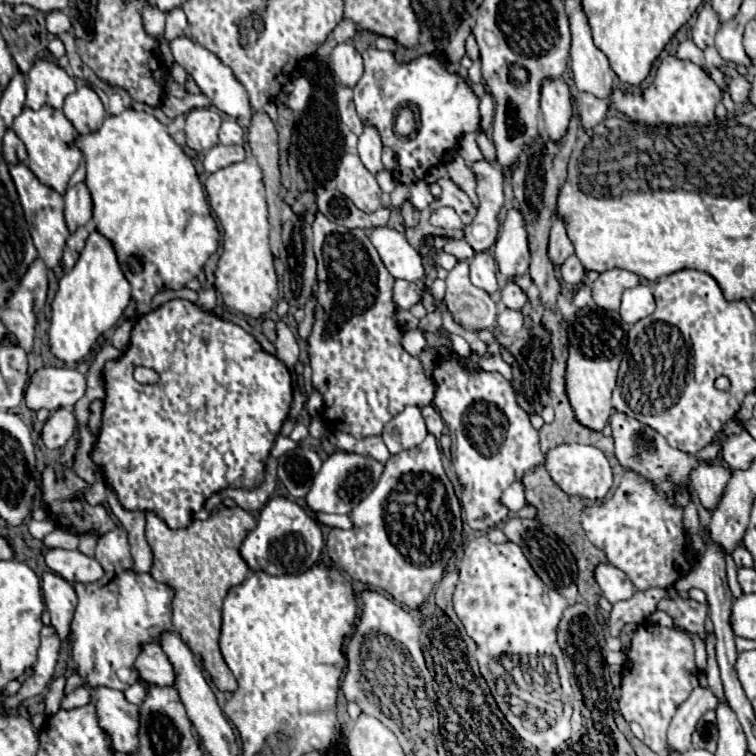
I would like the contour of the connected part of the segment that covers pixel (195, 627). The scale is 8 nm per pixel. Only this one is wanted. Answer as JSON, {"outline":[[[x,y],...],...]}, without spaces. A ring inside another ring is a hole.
{"outline":[[[226,508],[212,512],[208,520],[194,520],[186,528],[172,530],[166,526],[166,522],[156,516],[154,512],[146,512],[146,540],[154,554],[152,564],[152,578],[168,584],[174,590],[174,602],[172,602],[172,622],[174,630],[182,636],[182,640],[190,646],[194,656],[200,656],[200,664],[210,674],[212,682],[220,692],[234,692],[236,690],[236,678],[232,676],[230,668],[226,666],[220,648],[220,616],[222,616],[222,602],[228,594],[228,590],[236,584],[242,584],[248,566],[242,560],[238,548],[242,540],[246,538],[250,524],[254,526],[254,520],[248,512],[242,508]]]}

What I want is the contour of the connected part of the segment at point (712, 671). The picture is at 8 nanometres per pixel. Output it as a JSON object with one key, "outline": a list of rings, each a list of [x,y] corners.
{"outline":[[[714,634],[708,636],[708,640],[706,640],[706,650],[708,650],[708,668],[706,668],[708,686],[712,688],[712,694],[720,700],[720,704],[724,704],[724,702],[726,702],[726,698],[724,698],[724,688],[722,688],[718,664],[716,664],[716,658],[714,658]]]}

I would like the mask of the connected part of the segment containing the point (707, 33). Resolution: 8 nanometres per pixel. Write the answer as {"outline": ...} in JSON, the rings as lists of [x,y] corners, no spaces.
{"outline":[[[706,2],[698,8],[698,18],[692,28],[692,40],[700,50],[704,50],[714,44],[716,32],[718,32],[718,16],[714,14],[712,6]]]}

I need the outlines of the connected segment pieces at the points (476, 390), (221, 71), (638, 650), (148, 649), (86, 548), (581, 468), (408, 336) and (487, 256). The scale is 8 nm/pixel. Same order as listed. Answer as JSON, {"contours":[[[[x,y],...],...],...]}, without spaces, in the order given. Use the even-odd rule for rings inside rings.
{"contours":[[[[448,354],[438,360],[432,372],[434,384],[436,384],[436,394],[434,394],[434,408],[438,408],[442,420],[448,426],[450,438],[452,438],[452,464],[458,474],[462,488],[462,498],[460,504],[466,512],[466,522],[474,530],[490,530],[504,522],[508,518],[508,510],[498,502],[502,490],[506,490],[512,482],[522,480],[526,472],[530,472],[534,466],[542,464],[544,454],[540,452],[540,442],[538,442],[538,430],[530,424],[528,414],[516,404],[514,390],[510,382],[498,374],[498,372],[484,372],[484,370],[468,370],[464,362]]],[[[178,36],[178,38],[170,40],[170,50],[172,50],[174,62],[180,64],[196,80],[196,84],[200,86],[200,90],[212,100],[212,104],[220,112],[224,112],[224,114],[228,114],[232,118],[250,118],[252,116],[252,106],[248,102],[246,90],[232,76],[232,70],[228,66],[224,66],[212,52],[208,52],[206,48],[202,48],[200,44],[192,42],[186,36]]],[[[680,596],[672,600],[662,600],[657,608],[674,618],[680,630],[664,628],[654,622],[642,622],[632,636],[632,646],[630,646],[624,672],[622,672],[622,688],[620,688],[620,698],[618,698],[620,714],[624,716],[628,724],[638,722],[642,726],[644,744],[656,754],[664,754],[666,730],[676,708],[690,696],[692,688],[698,686],[694,646],[687,633],[695,633],[705,641],[708,606],[702,605],[704,608],[699,608],[698,602],[694,602],[691,598],[683,599]]],[[[156,642],[142,644],[140,654],[134,662],[140,680],[146,684],[156,684],[156,686],[172,686],[174,684],[174,670],[164,656],[162,648]]],[[[82,534],[79,536],[78,550],[86,556],[94,556],[94,548],[96,548],[96,542],[98,542],[98,536],[96,534]]],[[[570,444],[570,446],[560,446],[552,450],[548,456],[548,470],[552,480],[572,496],[582,496],[590,500],[602,500],[610,486],[612,486],[612,468],[604,456],[602,450],[594,446],[582,446],[582,444]]],[[[402,330],[400,344],[412,356],[418,356],[426,348],[426,340],[424,340],[422,330]]],[[[480,252],[470,260],[470,280],[488,294],[496,294],[496,260],[490,252]]]]}

